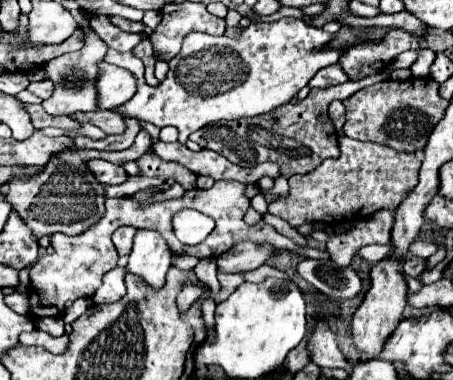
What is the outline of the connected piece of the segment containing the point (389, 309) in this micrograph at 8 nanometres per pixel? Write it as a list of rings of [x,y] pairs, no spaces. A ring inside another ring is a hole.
[[[380,261],[370,271],[370,291],[352,319],[352,339],[360,359],[376,359],[382,353],[382,343],[386,343],[390,331],[394,331],[402,319],[402,311],[406,307],[406,281],[400,267],[402,263],[398,261]]]

